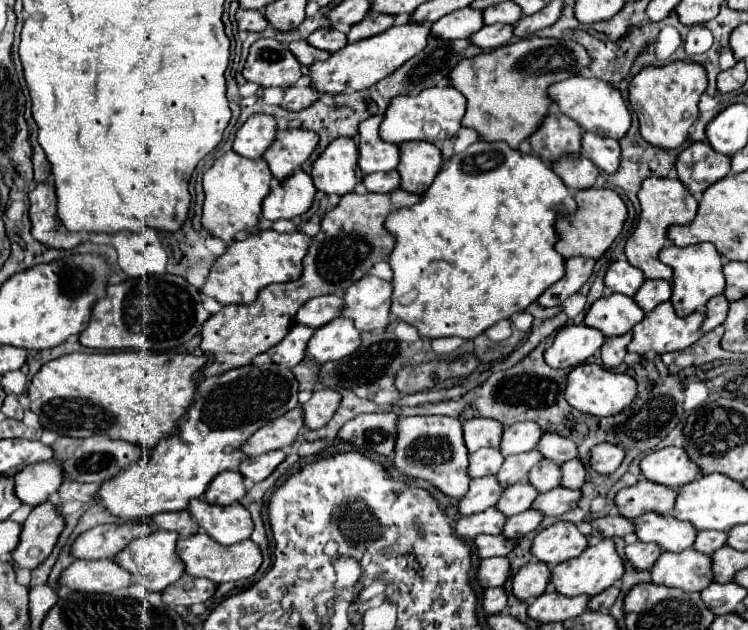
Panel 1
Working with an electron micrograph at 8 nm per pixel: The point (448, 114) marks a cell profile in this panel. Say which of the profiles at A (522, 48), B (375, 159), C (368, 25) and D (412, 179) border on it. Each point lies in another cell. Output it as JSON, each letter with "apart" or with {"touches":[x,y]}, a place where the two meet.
{"A":{"touches":[465,102]},"B":{"touches":[378,131]},"C":"apart","D":{"touches":[422,140]}}

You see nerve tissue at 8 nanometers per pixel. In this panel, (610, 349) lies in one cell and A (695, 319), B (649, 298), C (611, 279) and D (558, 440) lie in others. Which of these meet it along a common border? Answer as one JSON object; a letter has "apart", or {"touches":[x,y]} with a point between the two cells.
{"A":{"touches":[629,342]},"B":"apart","C":"apart","D":"apart"}

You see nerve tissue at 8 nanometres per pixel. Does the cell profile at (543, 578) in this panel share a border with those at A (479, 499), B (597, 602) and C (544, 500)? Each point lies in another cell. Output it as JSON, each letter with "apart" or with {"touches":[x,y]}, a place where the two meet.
{"A":"apart","B":"apart","C":"apart"}

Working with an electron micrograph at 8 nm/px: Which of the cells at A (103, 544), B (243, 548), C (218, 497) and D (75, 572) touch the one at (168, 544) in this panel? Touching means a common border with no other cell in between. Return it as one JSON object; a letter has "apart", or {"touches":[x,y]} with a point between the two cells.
{"A":{"touches":[130,542]},"B":{"touches":[178,555]},"C":"apart","D":{"touches":[133,578]}}

